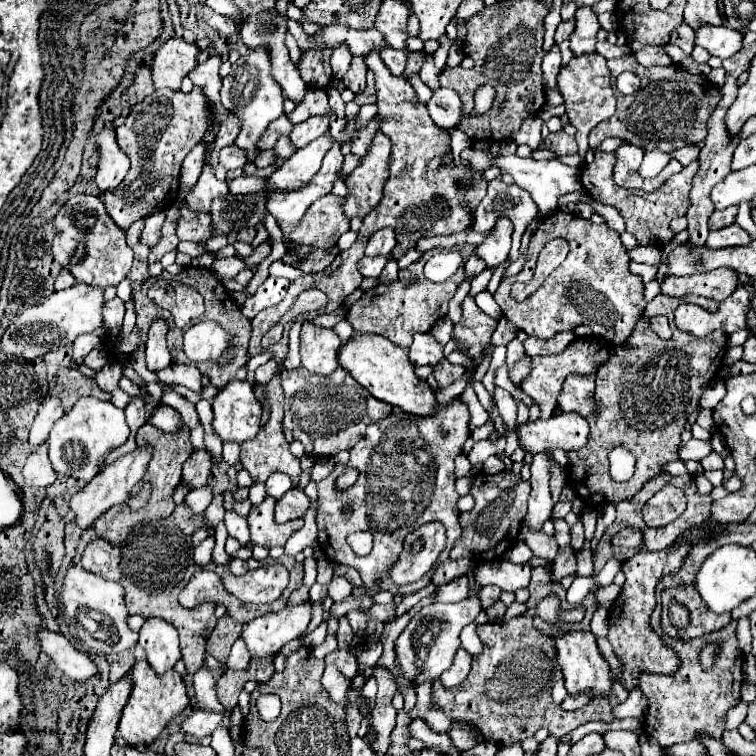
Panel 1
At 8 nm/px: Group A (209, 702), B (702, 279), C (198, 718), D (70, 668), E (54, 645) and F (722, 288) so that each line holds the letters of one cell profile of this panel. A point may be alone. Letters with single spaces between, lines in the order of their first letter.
A
B F
C
D E

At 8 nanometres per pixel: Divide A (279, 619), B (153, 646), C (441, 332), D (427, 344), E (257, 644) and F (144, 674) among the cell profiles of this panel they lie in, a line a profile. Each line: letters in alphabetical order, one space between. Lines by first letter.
A E
B
C
D
F

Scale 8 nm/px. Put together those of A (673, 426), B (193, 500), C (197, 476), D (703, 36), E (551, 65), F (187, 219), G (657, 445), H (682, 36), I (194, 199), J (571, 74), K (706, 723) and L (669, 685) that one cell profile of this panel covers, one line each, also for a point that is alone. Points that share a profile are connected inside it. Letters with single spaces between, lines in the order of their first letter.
A G
B
C
D
E
F
H
I
J
K L

